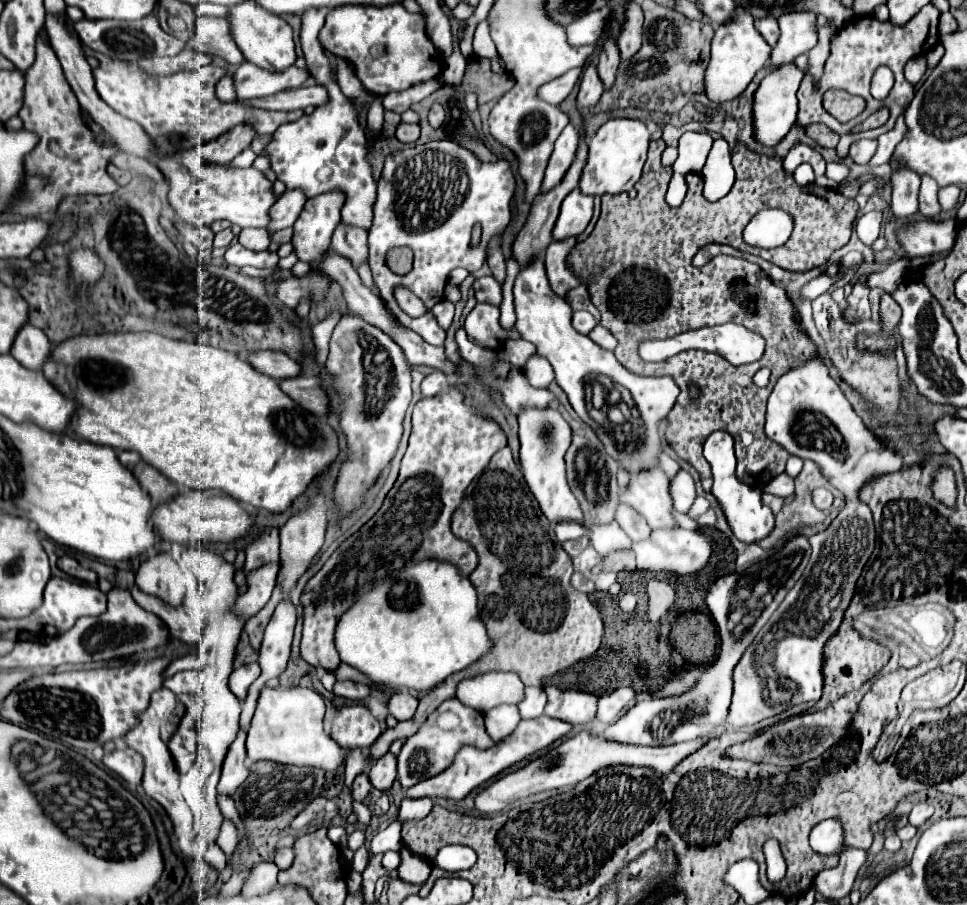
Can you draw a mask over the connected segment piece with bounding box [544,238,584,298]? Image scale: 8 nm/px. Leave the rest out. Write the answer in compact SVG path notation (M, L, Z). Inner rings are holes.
M568 238L562 242L550 242L550 246L544 252L544 266L546 266L550 286L560 298L564 298L568 290L584 284L584 280L580 280L566 262L574 244L576 244L574 238Z

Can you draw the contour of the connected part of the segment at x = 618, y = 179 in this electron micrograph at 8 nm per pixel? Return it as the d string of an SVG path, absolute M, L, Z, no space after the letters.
M628 118L608 120L598 128L594 138L588 142L588 160L580 178L580 192L586 196L604 196L604 194L620 194L636 184L640 178L646 152L648 152L650 132L646 124Z

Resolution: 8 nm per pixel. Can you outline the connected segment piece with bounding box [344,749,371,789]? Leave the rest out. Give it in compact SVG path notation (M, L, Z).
M355 749L352 755L345 762L345 785L351 789L353 780L360 773L366 773L371 769L371 763L367 755L360 749Z

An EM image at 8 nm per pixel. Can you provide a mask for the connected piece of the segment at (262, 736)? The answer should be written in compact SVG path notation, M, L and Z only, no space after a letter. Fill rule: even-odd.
M304 686L294 688L262 688L258 706L248 730L246 750L252 762L272 760L284 766L320 766L320 760L344 760L348 750L340 748L324 732L324 700Z

